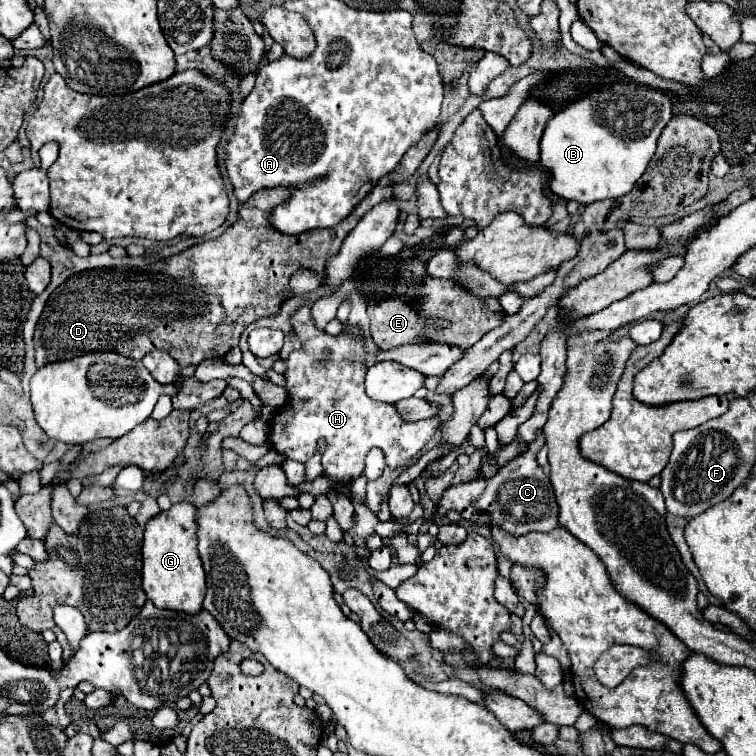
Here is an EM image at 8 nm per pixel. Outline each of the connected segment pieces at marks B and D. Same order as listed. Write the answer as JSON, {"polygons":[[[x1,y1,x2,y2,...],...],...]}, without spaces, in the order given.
{"polygons":[[[622,85,620,89,622,93,618,95,618,99,608,101,596,101,592,93,584,95,580,101,568,105,548,121,540,141,540,165,550,173,548,185,558,197,566,201,578,201,580,205,602,199,618,199,630,193,634,183,646,171,650,159,654,157,656,139,672,117,672,103,662,91,654,91,648,87]],[[274,187,262,189,254,193,242,207,238,221,228,227,218,239,204,241,194,245,178,255,166,257,162,261,150,263,144,269,88,269,78,275,66,279,58,291,46,303,42,317,36,325,34,347,36,347,36,365,44,367,54,361,72,359,88,353,104,353,112,351,134,361,142,361,142,357,154,349,166,351,180,365,198,365,204,359,224,357,232,347,238,345,242,331,260,317,268,317,280,311,282,299,290,293,288,279,296,269,310,267,324,275,324,265,330,255,340,251,344,237,352,231,352,227,360,221,364,213,368,213,374,205,392,199,392,187,374,187,362,203,338,225,332,229,314,229,302,235,282,235,270,227,270,211,278,203,286,203,290,199,290,187]]]}

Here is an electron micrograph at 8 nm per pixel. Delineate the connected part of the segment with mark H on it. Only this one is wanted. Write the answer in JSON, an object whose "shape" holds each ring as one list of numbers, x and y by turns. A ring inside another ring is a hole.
{"shape":[[306,301,292,315,292,329,302,341,302,349,292,351,286,359,284,389,288,401,278,407,268,421,268,445,282,457,306,463,316,453,318,439,326,439,328,447,322,455,324,475,336,485,350,485,364,473,364,457,372,447,380,447,386,453,386,463,392,465,392,469,400,469,436,435,442,425,440,417,414,423,404,421,394,405,372,401,366,395,364,375,370,353,360,327,330,335,314,325,312,305],[324,351,332,353,326,365,320,363]]}

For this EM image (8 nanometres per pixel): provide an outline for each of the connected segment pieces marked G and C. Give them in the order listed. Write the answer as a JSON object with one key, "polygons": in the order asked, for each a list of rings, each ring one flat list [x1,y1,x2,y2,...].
{"polygons":[[[192,503,172,505,168,511,152,517,144,529,142,545,142,589,160,609,174,609,196,615,206,595,204,569,198,555,196,507]],[[538,431,538,439,534,439,522,455,516,455,500,473,492,479,474,479,470,483,452,485,446,489,444,497,436,507,436,515,444,517,448,511,458,511,464,519,472,519,472,513,486,511,492,517,492,525,500,525,504,531,512,535,526,535,530,531,552,531,558,527,558,505,554,499,554,491,550,479,544,475,542,467,536,461,538,451,546,443,544,431]]]}

